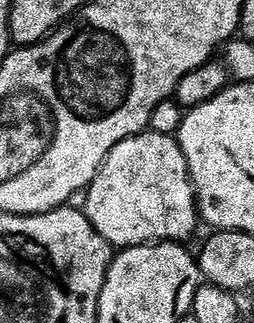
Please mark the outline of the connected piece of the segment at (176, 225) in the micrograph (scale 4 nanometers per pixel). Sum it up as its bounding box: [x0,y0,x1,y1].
[82,130,201,250]

